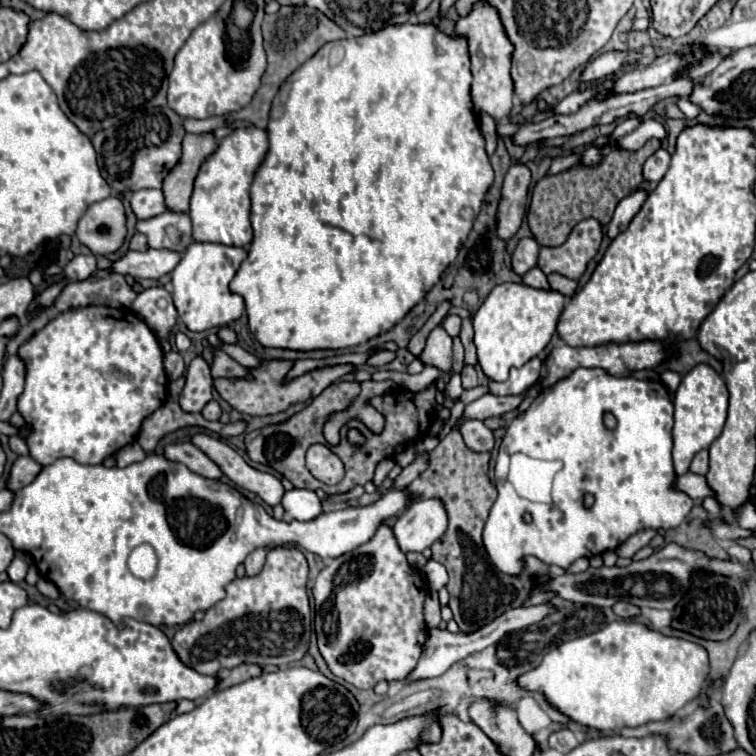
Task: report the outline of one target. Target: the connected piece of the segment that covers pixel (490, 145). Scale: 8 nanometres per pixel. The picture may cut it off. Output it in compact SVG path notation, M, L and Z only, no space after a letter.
M482 114L478 118L478 124L480 124L480 134L484 136L484 142L486 142L486 152L488 152L488 156L492 156L496 150L496 142L498 142L496 122L488 114Z

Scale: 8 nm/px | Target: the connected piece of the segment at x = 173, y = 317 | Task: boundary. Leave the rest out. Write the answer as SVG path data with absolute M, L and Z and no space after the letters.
M154 286L142 290L132 302L130 310L148 324L148 328L160 338L168 340L174 324L178 322L178 314L172 302L172 294L164 286Z

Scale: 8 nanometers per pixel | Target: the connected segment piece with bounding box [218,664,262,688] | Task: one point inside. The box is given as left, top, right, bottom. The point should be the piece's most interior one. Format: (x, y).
(241, 673)

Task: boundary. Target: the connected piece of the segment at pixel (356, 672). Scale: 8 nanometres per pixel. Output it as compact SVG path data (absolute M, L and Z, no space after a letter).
M380 524L366 544L328 562L316 576L312 596L316 602L314 626L318 650L330 672L356 688L374 688L380 680L404 680L416 666L428 634L422 614L426 594L428 588L422 574L408 564L386 524Z

